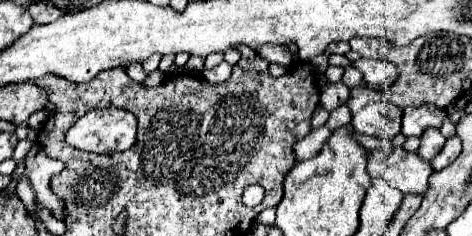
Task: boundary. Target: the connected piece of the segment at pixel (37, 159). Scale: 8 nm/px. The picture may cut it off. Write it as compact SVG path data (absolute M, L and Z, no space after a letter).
M35 144L31 148L31 152L27 154L25 158L25 164L27 164L27 170L25 170L25 176L29 178L31 182L31 188L35 192L35 198L43 204L43 206L49 206L49 210L53 210L53 216L63 220L63 214L65 214L65 208L63 208L63 202L51 192L49 188L49 182L51 178L61 172L65 168L63 162L59 160L53 160L45 154L45 150Z

